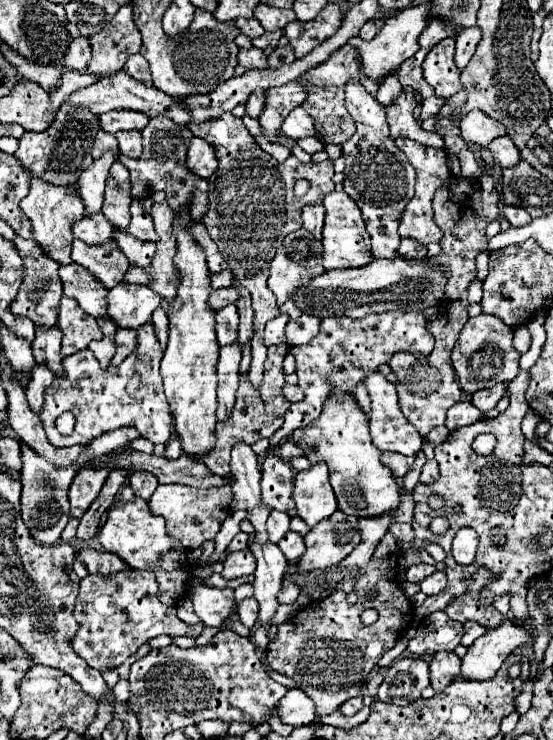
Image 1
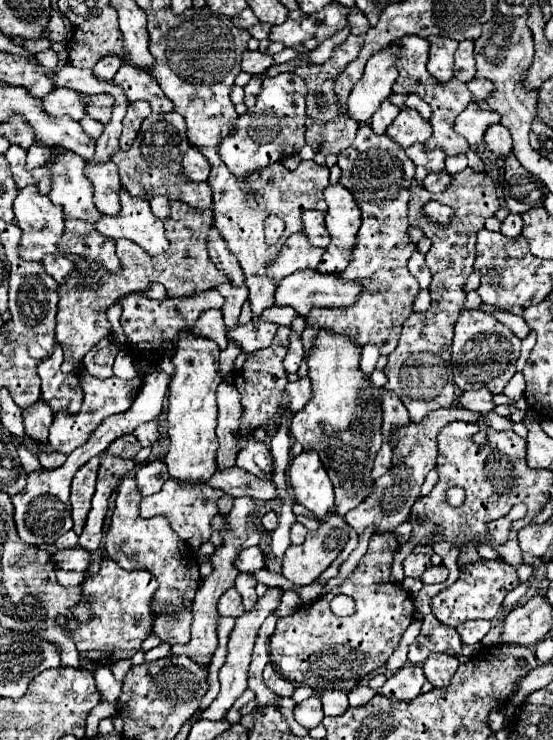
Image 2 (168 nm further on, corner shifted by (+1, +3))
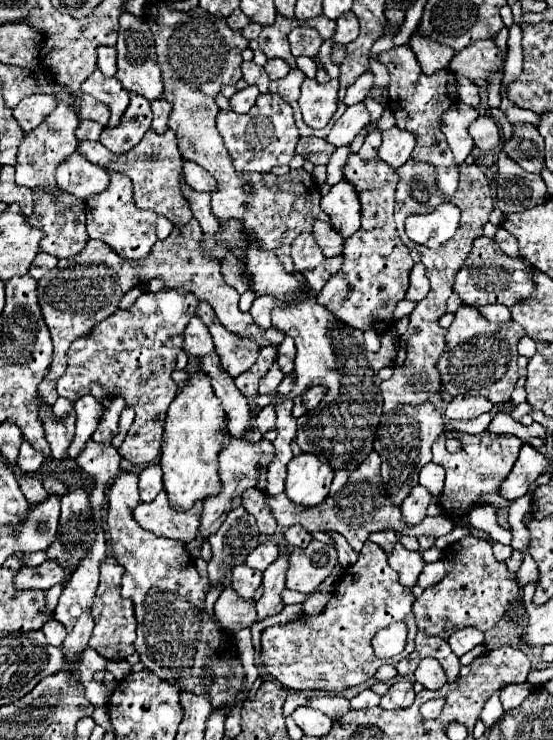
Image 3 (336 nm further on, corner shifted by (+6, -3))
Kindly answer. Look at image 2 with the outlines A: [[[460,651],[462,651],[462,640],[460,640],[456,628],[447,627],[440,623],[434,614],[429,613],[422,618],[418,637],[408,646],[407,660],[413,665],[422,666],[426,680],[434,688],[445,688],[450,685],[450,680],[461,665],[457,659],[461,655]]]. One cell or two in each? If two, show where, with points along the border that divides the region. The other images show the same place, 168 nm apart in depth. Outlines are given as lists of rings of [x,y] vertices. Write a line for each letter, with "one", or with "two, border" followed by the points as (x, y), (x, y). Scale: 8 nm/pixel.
A: two, border (456, 658), (447, 653), (434, 652), (421, 665)

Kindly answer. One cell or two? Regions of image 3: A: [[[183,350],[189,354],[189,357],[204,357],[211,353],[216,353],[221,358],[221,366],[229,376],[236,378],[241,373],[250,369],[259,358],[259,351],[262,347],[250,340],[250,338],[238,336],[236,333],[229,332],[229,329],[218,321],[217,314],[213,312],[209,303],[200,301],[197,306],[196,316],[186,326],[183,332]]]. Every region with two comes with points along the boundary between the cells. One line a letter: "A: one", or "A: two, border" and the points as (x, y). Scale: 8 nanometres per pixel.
A: two, border (196, 316), (202, 320), (208, 329), (214, 352)

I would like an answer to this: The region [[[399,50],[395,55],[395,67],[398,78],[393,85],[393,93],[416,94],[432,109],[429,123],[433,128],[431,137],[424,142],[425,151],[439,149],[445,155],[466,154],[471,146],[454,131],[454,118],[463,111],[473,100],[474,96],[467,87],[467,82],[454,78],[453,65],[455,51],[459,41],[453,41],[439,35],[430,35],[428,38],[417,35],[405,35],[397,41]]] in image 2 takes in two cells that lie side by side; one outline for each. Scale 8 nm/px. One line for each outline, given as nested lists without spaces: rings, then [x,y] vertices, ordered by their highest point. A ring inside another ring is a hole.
[[[405,35],[402,39],[397,41],[399,50],[395,55],[395,67],[398,71],[398,78],[393,85],[393,93],[402,94],[416,94],[422,101],[425,101],[432,109],[432,116],[429,123],[433,128],[431,137],[424,142],[425,151],[433,151],[439,149],[445,155],[456,155],[458,153],[466,154],[471,146],[468,142],[459,136],[454,131],[454,118],[463,111],[473,100],[474,96],[467,87],[467,82],[459,81],[459,79],[452,78],[450,81],[440,83],[432,74],[427,71],[427,59],[429,59],[428,38],[417,37],[417,35]]]
[[[439,35],[428,36],[429,59],[427,59],[427,71],[440,83],[454,78],[453,65],[455,63],[455,51],[459,41],[453,41]]]

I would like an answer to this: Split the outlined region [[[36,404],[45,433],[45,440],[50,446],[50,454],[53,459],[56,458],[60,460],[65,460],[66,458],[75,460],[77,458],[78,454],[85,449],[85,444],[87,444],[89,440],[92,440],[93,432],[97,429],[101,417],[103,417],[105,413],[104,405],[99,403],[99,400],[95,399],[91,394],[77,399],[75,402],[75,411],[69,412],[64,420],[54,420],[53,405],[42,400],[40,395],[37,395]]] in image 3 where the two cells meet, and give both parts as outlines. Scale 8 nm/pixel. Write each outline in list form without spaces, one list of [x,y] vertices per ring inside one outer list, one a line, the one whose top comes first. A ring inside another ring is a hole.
[[[91,394],[85,395],[75,402],[76,433],[66,452],[68,459],[75,460],[78,454],[85,449],[85,444],[92,440],[93,432],[105,413],[103,406]]]
[[[37,395],[36,404],[52,458],[65,460],[69,444],[76,433],[76,412],[69,412],[64,420],[54,420],[53,405],[42,400],[40,395]]]

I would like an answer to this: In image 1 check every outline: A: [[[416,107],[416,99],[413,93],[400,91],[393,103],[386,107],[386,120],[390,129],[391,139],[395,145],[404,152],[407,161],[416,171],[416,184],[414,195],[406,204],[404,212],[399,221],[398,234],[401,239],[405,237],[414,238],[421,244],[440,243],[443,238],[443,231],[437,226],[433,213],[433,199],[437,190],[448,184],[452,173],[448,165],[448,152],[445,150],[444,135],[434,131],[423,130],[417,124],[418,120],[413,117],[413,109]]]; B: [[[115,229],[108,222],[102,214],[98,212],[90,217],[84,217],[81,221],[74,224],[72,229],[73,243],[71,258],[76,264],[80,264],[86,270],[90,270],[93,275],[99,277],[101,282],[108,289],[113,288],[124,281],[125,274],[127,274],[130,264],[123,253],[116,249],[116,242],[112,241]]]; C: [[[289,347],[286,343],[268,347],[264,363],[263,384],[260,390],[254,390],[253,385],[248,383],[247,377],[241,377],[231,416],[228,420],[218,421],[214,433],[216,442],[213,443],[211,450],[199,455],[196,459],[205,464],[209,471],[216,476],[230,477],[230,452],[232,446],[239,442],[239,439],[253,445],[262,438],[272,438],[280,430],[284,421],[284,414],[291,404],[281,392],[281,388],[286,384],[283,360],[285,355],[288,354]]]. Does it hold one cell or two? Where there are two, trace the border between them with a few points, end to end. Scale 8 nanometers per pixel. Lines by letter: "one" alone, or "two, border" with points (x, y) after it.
A: two, border (394, 139), (399, 136), (407, 137), (419, 143), (439, 147), (444, 150)
B: two, border (74, 239), (81, 240), (88, 245), (98, 245), (105, 241), (111, 241)
C: one

